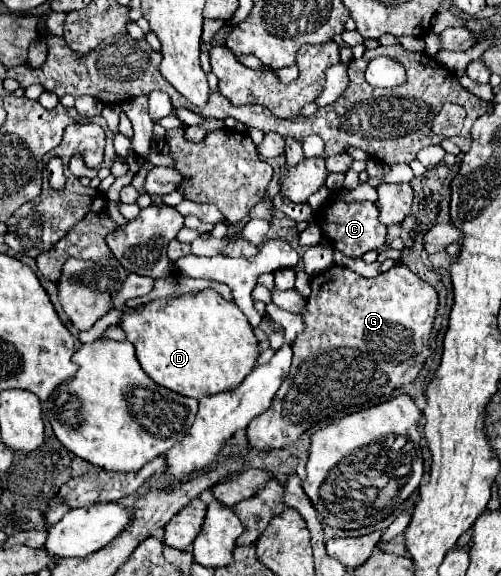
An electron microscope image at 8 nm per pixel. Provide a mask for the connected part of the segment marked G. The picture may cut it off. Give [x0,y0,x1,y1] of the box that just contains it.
[247,264,439,450]

